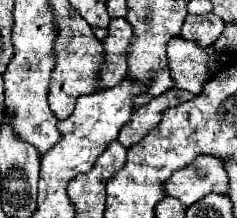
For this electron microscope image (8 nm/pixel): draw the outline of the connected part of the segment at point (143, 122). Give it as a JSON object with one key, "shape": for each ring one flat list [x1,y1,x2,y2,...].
{"shape":[[164,93,160,97,154,97,146,107,140,107,134,111,134,117,130,117,130,125,126,125,126,129,122,129,122,133,118,133,118,141,124,147,136,145,150,129,154,129,160,123,164,109,178,107,180,103,184,103,192,97,194,97,192,93,186,93,186,95,166,95]]}

